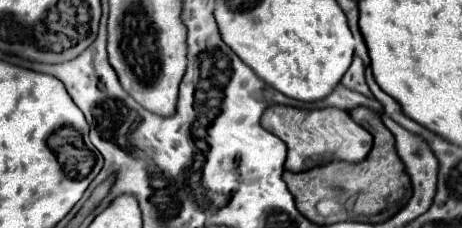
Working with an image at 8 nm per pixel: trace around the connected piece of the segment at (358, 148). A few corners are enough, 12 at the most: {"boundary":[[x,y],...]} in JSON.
{"boundary":[[274,105],[262,127],[286,169],[360,163],[372,135],[350,113]]}

